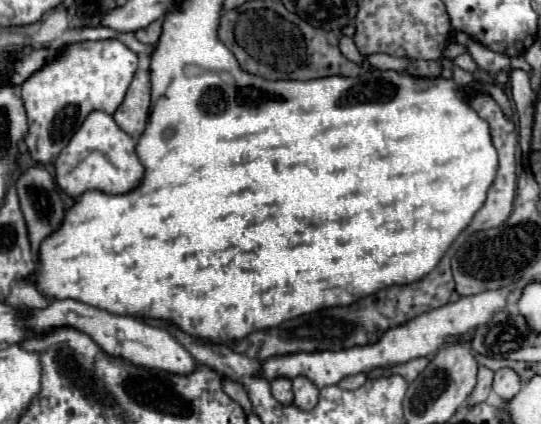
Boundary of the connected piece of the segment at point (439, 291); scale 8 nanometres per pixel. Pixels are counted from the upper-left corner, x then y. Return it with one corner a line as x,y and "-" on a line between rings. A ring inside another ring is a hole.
455,244
445,252
445,256
439,260
437,268
423,276
421,280
405,286
389,286
383,288
371,296
365,296
349,306
337,306
337,308
325,308
317,310
311,316
301,316
295,320
287,320
279,328
253,332
251,334
251,358
259,356
259,344
263,342
263,360
269,360
273,356
285,356
295,352
321,352
321,350
345,350
365,344
375,344
383,332
389,328
395,328
397,324
407,324
409,320
421,316
421,312
431,312
433,308
439,308
449,302
451,292
455,290
455,282
451,276
451,258
455,254

